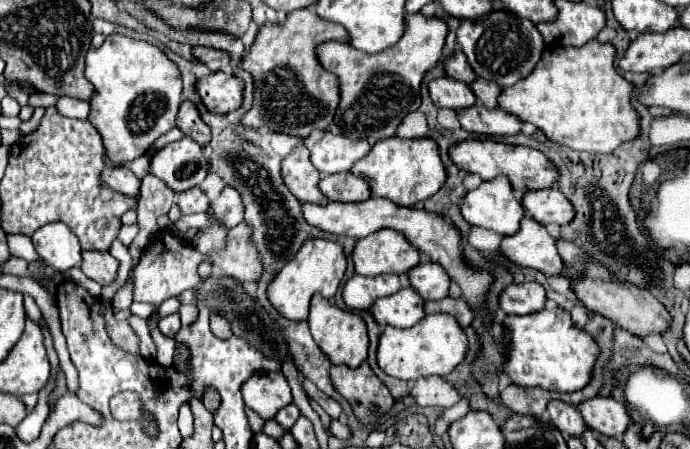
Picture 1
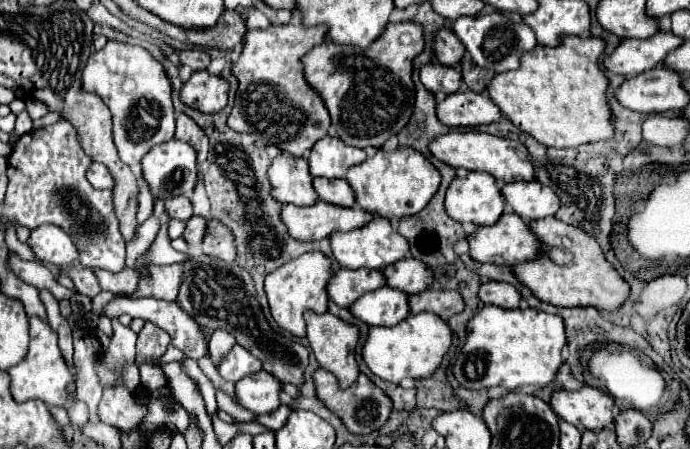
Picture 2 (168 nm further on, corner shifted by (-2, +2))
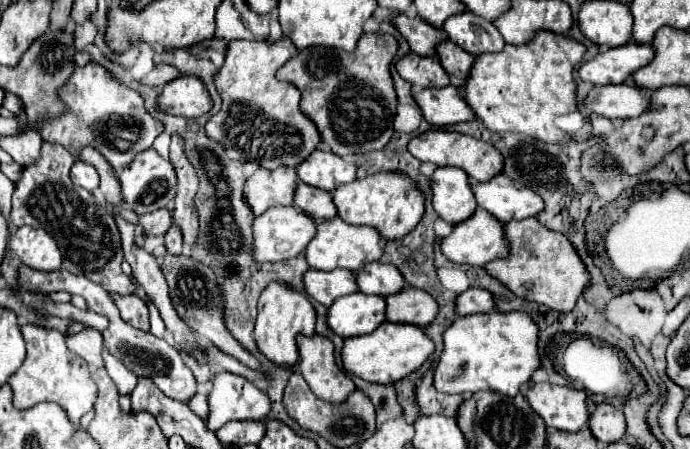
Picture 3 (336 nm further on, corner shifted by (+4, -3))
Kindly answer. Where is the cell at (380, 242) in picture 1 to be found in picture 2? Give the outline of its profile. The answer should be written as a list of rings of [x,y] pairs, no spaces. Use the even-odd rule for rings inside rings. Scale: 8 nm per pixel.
[[[375,218],[369,224],[365,224],[363,228],[353,230],[353,232],[333,234],[331,236],[331,248],[333,248],[333,254],[339,260],[339,264],[343,268],[349,268],[349,270],[357,270],[357,268],[383,270],[385,266],[389,266],[389,262],[397,262],[397,260],[405,258],[409,252],[405,238],[401,238],[401,234],[397,234],[393,230],[393,226],[389,224],[387,218]]]

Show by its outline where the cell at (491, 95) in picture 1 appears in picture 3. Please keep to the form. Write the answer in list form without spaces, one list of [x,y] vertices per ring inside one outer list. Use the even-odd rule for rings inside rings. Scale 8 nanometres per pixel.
[[[445,41],[443,45],[439,43],[437,57],[439,57],[439,63],[443,65],[443,69],[447,71],[451,85],[461,87],[465,83],[465,79],[469,77],[469,71],[471,71],[471,65],[475,59],[471,59],[471,55],[467,55],[467,51],[463,51],[461,47],[455,47],[455,43],[451,43],[451,41]]]

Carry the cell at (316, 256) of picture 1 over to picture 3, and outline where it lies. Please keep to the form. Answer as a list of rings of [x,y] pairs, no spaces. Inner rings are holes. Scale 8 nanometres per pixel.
[[[271,283],[259,299],[259,315],[255,323],[255,343],[261,355],[265,355],[273,365],[279,367],[295,367],[299,353],[297,353],[297,335],[313,335],[315,333],[315,309],[307,301],[307,297],[299,291],[283,283]]]

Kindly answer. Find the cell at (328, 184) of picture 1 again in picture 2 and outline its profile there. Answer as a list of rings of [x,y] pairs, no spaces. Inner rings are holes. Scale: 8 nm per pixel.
[[[313,178],[313,186],[315,186],[315,190],[317,190],[317,194],[323,202],[345,206],[345,208],[351,208],[355,204],[353,188],[345,180],[339,180],[339,178],[337,180]]]

